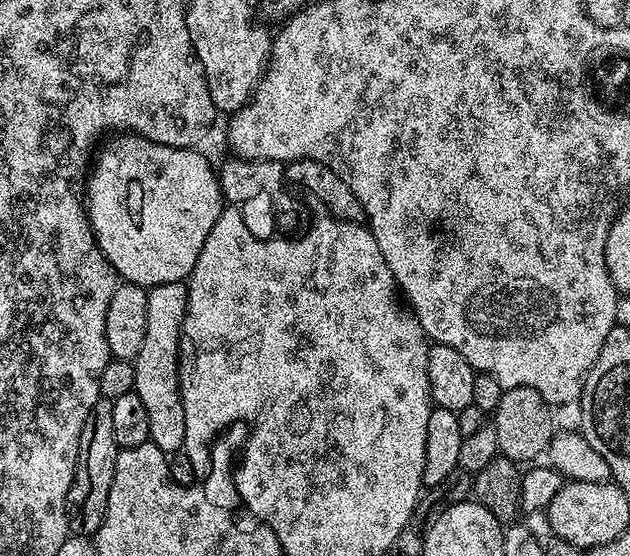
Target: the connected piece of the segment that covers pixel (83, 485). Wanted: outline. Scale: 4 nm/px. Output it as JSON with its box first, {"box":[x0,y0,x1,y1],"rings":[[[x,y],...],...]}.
{"box":[66,397,119,535],"rings":[[[99,397],[92,412],[88,412],[88,420],[84,420],[84,432],[80,432],[76,472],[72,488],[68,488],[66,497],[66,519],[70,525],[71,535],[97,535],[104,520],[104,512],[108,508],[108,492],[112,488],[112,476],[116,472],[116,456],[119,449],[116,436],[112,433],[112,401]]]}

